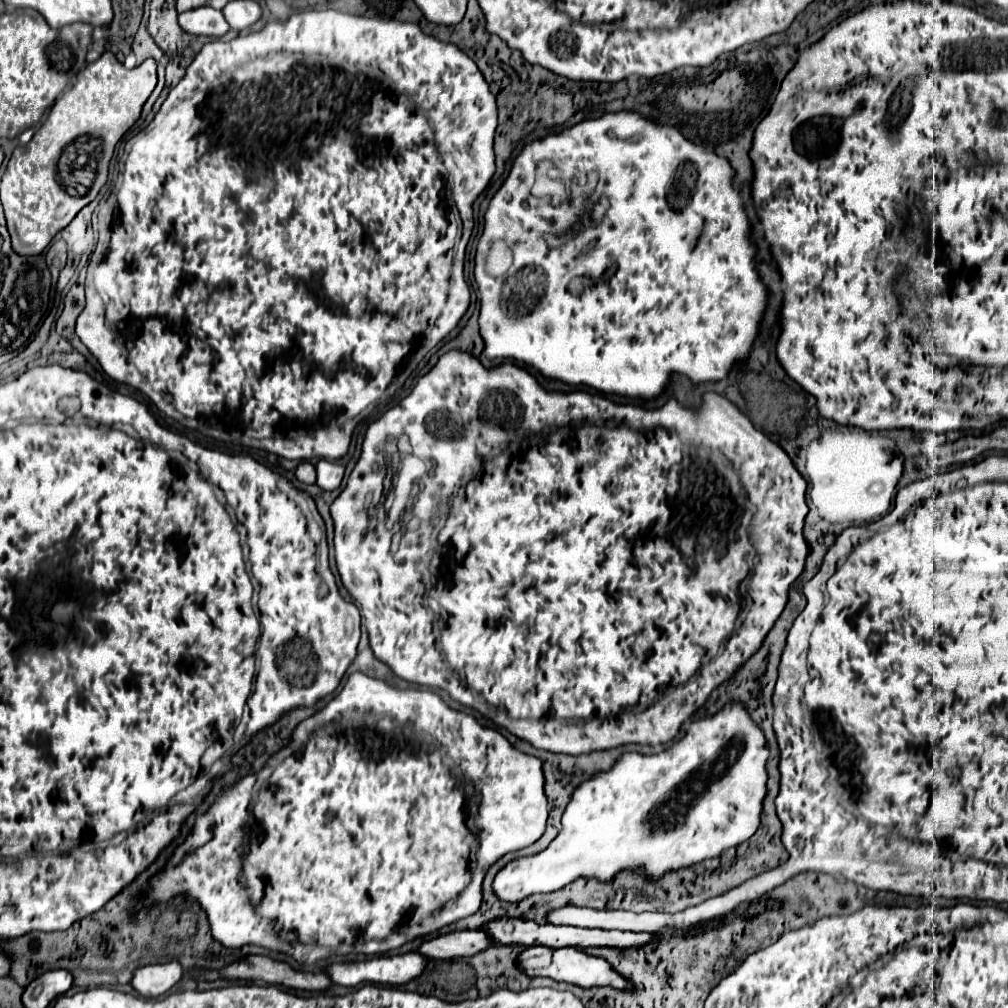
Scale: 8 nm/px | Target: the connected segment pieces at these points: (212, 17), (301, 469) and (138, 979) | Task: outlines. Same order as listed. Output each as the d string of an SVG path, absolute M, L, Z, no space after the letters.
M209 5L179 13L179 25L189 35L205 35L205 37L221 37L229 31L223 13Z
M303 461L303 463L299 463L297 469L295 469L295 477L297 477L301 483L311 485L311 483L315 483L315 467L313 467L311 463Z
M177 961L163 965L145 965L133 973L131 987L139 995L151 999L167 993L181 977L183 977L183 967Z

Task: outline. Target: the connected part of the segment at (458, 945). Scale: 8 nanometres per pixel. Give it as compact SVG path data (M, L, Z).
M451 931L445 935L437 935L429 941L423 941L415 953L431 959L457 959L457 957L471 957L487 947L493 941L485 935L485 931Z

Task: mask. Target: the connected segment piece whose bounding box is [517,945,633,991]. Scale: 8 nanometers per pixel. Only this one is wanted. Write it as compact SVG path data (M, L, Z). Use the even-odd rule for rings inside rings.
M537 945L537 947L527 947L525 951L521 951L521 955L517 957L517 965L521 971L525 971L529 977L537 977L537 975L543 975L543 977L551 977L555 981L565 981L565 983L573 983L573 985L579 985L579 987L595 987L595 985L611 985L615 989L625 989L629 991L633 985L623 979L621 975L617 975L613 971L613 967L605 961L605 959L599 959L599 957L593 957L593 955L587 955L583 949L573 949L573 947L543 947L543 945Z

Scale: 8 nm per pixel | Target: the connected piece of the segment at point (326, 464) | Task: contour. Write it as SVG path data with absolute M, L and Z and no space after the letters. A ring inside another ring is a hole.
M321 459L317 463L317 485L325 491L333 491L341 485L343 473L345 473L345 469L341 465L335 465L327 459Z

